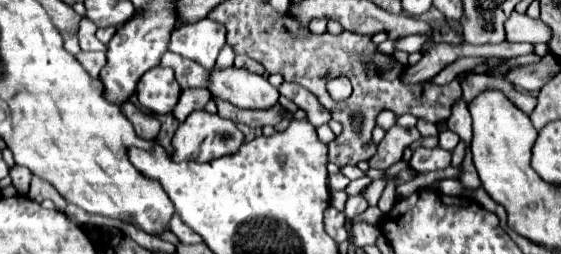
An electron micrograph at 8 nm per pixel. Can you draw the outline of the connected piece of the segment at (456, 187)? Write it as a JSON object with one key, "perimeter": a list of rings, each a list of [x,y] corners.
{"perimeter":[[[442,180],[438,188],[440,188],[440,192],[446,194],[446,196],[460,196],[460,194],[464,192],[458,180]]]}

